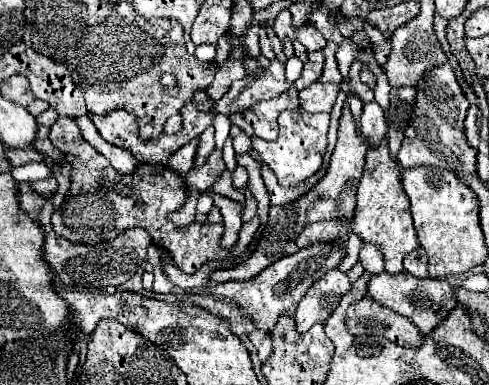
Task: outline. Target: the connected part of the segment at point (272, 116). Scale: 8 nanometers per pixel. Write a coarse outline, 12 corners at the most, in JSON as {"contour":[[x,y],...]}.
{"contour":[[292,84],[274,100],[263,100],[244,112],[262,140],[278,136],[278,116],[298,106]]}

